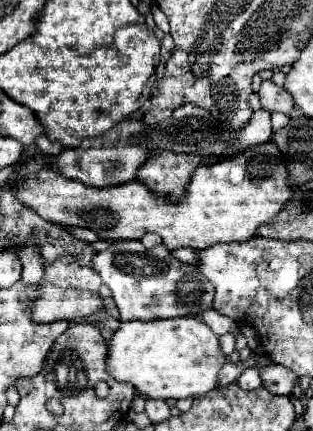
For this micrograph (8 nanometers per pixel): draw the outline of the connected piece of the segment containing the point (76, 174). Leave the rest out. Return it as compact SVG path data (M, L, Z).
M181 104L179 108L173 110L169 118L165 118L159 124L159 130L155 126L143 124L141 118L127 118L115 124L109 132L101 134L94 139L85 139L79 148L73 150L63 150L59 156L49 156L49 160L43 158L33 158L23 166L17 166L17 174L27 174L27 172L37 172L41 168L51 168L57 172L63 172L71 180L79 180L85 186L91 188L109 188L117 184L127 184L137 180L137 170L153 156L157 150L169 150L169 152L181 152L181 154L197 154L203 158L233 158L243 154L245 150L269 142L273 136L271 130L271 112L259 108L253 111L249 122L237 132L225 132L221 130L221 124L215 120L215 116L197 104Z

